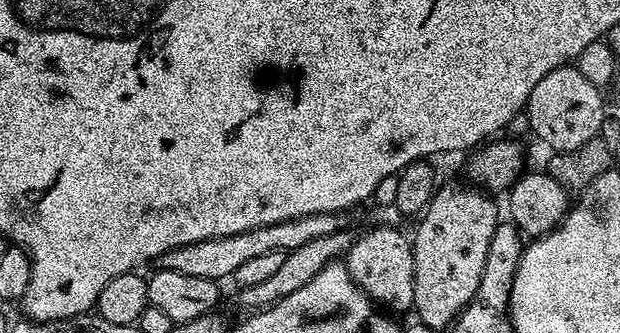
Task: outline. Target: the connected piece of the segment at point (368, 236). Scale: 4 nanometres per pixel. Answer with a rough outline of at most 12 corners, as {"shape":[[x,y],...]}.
{"shape":[[395,226],[357,236],[345,263],[376,305],[415,303],[412,241]]}

